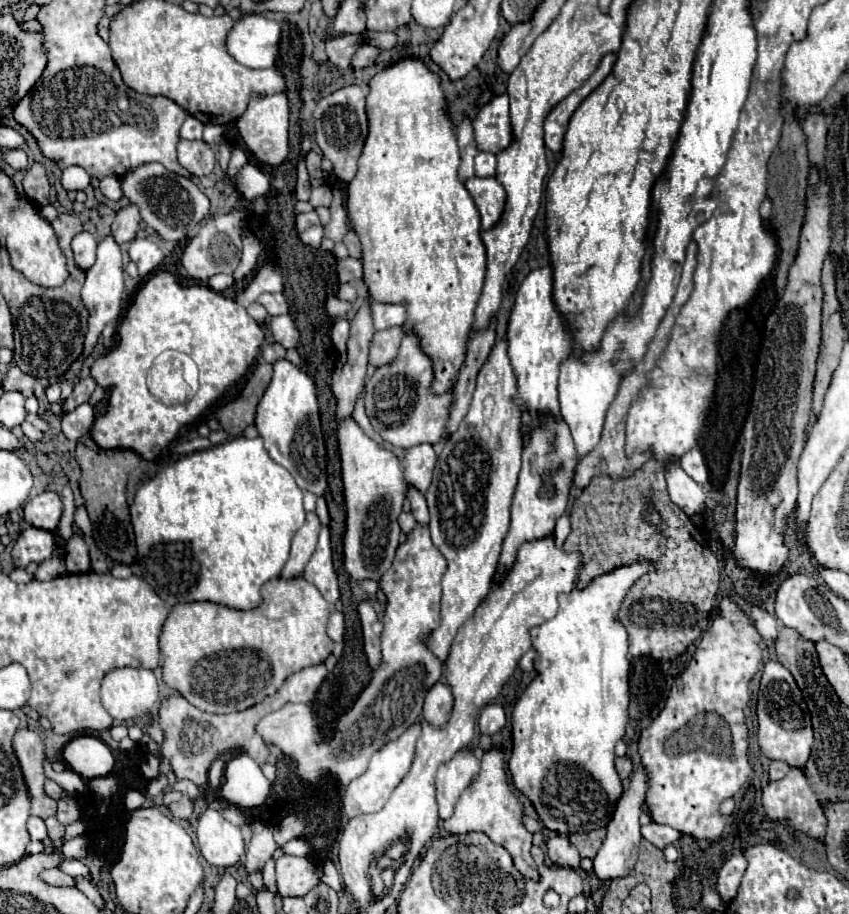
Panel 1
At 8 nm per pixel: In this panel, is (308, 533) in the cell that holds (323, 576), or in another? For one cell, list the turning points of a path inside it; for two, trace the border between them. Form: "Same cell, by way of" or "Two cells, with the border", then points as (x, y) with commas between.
Two cells, with the border (302, 574), (304, 572), (304, 567), (306, 567), (308, 561), (310, 560), (310, 557), (312, 557), (312, 553), (316, 550), (321, 524)

